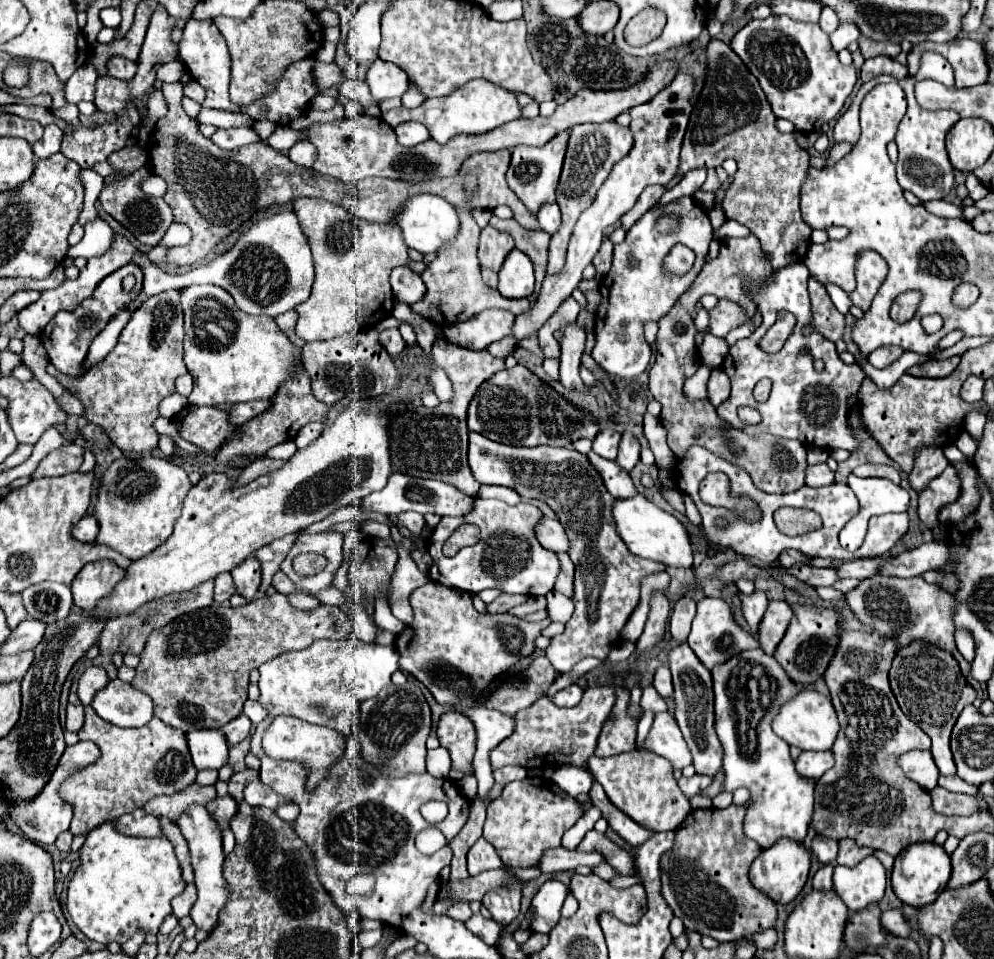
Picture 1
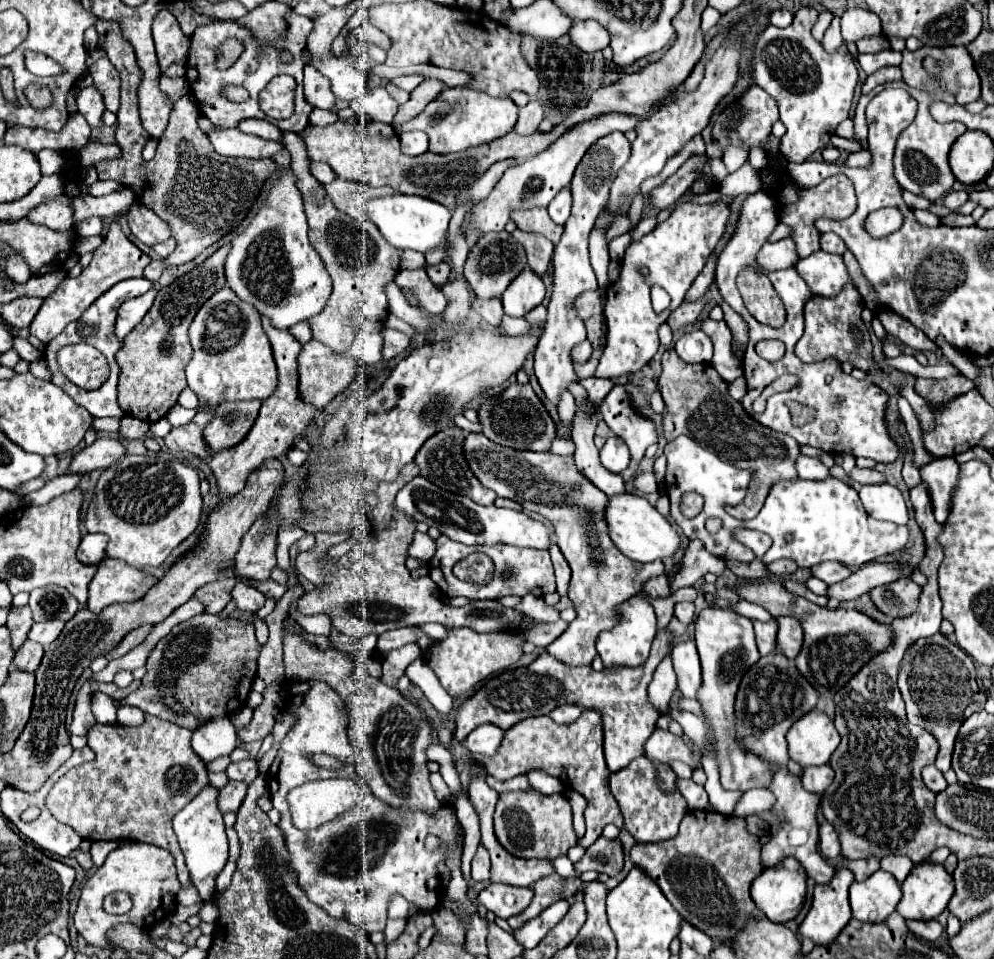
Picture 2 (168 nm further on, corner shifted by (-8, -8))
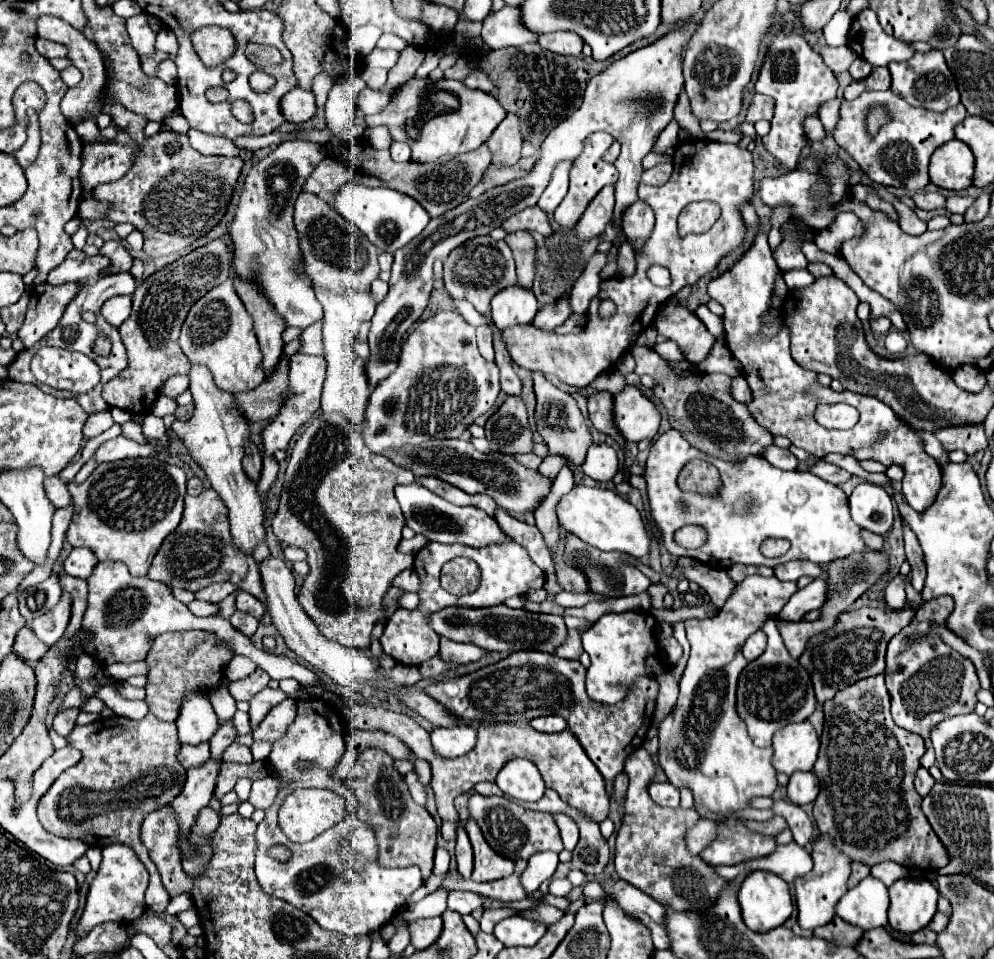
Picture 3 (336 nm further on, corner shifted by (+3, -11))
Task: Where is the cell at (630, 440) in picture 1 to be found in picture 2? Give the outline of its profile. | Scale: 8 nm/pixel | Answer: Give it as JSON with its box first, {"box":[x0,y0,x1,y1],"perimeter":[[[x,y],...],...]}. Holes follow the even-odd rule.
{"box":[599,385,657,461],"perimeter":[[[615,385],[599,405],[599,411],[609,429],[627,443],[631,459],[641,461],[647,447],[657,441],[657,431],[649,419],[643,419],[629,407],[625,387]]]}

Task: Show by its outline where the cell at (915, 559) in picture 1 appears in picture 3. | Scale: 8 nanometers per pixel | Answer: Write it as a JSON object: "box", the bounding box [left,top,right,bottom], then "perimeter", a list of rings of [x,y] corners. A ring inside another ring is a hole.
{"box":[776,578,828,622],"perimeter":[[[816,578],[814,582],[810,582],[802,590],[798,590],[788,600],[788,604],[778,612],[776,620],[780,620],[780,622],[800,622],[806,612],[810,612],[814,608],[820,608],[824,604],[826,590],[828,590],[826,580],[824,578]]]}

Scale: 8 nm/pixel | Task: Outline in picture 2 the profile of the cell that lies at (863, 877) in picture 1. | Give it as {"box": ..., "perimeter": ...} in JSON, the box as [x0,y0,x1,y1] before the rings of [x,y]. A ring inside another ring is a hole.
{"box":[849,869,901,923],"perimeter":[[[879,869],[869,879],[851,883],[849,899],[855,919],[865,923],[881,923],[895,911],[901,899],[901,889],[891,873]]]}

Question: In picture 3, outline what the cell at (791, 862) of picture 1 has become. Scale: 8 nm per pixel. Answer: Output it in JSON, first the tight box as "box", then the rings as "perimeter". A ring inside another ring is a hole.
{"box":[738,872,792,932],"perimeter":[[[752,872],[738,892],[744,924],[754,932],[768,932],[782,926],[792,914],[788,884],[770,872]]]}

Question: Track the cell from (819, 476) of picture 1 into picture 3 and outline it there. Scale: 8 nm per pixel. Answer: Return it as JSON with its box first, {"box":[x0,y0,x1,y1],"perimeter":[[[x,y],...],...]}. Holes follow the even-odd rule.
{"box":[764,446,798,470],"perimeter":[[[768,446],[768,450],[764,450],[764,458],[776,466],[776,468],[782,468],[782,470],[796,470],[798,466],[798,460],[794,454],[790,454],[790,450],[786,448],[778,448],[778,446]]]}

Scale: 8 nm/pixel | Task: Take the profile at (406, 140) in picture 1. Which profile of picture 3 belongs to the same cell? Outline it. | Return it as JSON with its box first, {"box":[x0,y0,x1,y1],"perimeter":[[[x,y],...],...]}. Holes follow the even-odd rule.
{"box":[390,142,410,162],"perimeter":[[[392,142],[390,156],[394,162],[408,162],[410,160],[410,146],[404,142]]]}

